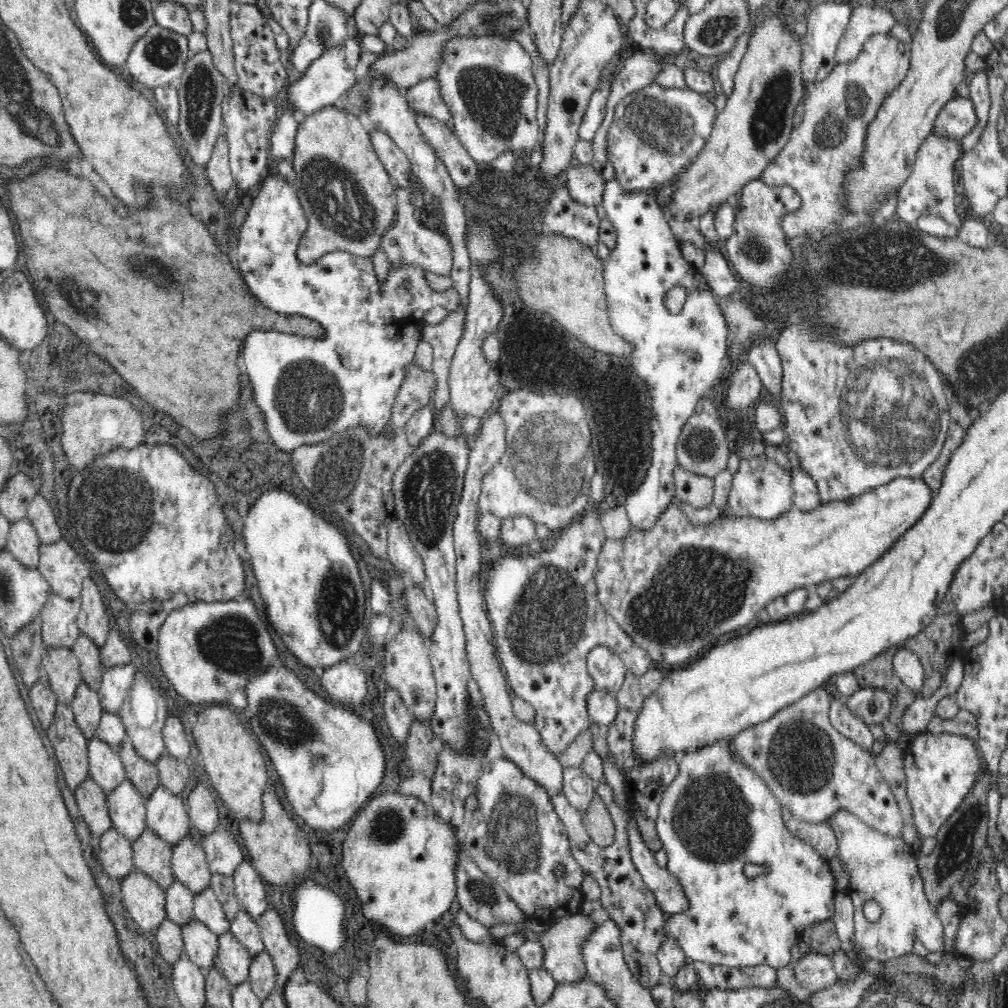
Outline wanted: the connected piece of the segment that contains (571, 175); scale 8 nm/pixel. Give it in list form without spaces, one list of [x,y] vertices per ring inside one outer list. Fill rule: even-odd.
[[[580,163],[578,166],[570,166],[565,173],[566,185],[568,185],[572,199],[589,207],[602,204],[605,180],[591,164],[583,165]]]

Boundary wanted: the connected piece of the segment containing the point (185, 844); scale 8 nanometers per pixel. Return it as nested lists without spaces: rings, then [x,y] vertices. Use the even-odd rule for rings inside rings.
[[[193,831],[186,835],[173,847],[171,860],[175,879],[178,879],[194,894],[210,887],[214,876],[205,858],[203,843],[200,843],[198,838]]]

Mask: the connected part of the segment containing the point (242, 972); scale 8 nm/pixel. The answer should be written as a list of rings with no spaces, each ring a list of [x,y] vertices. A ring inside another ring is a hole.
[[[230,930],[217,936],[218,954],[214,966],[226,977],[231,986],[248,981],[253,959],[250,951],[231,934]]]

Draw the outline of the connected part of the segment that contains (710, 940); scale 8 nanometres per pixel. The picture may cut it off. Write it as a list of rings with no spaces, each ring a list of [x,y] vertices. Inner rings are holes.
[[[720,738],[718,741],[704,744],[700,748],[694,750],[686,750],[678,759],[679,772],[675,780],[667,786],[662,794],[662,799],[658,806],[658,816],[655,820],[656,832],[658,840],[661,842],[663,850],[667,853],[667,868],[670,874],[674,875],[679,883],[683,886],[684,894],[689,902],[689,911],[684,915],[674,915],[667,917],[665,929],[671,934],[683,948],[688,960],[696,962],[704,962],[706,964],[714,964],[720,966],[729,966],[730,968],[745,966],[768,965],[778,969],[783,966],[788,966],[792,956],[790,948],[794,943],[797,943],[803,930],[814,923],[825,922],[826,919],[832,919],[835,911],[834,897],[837,894],[838,887],[830,870],[828,861],[822,859],[812,845],[808,845],[801,837],[794,836],[791,830],[785,825],[781,813],[781,806],[777,799],[771,794],[770,788],[763,783],[762,778],[754,773],[752,769],[746,767],[733,753],[730,741]],[[745,864],[768,865],[766,875],[754,878],[755,883],[747,883],[747,878],[744,876]]]

